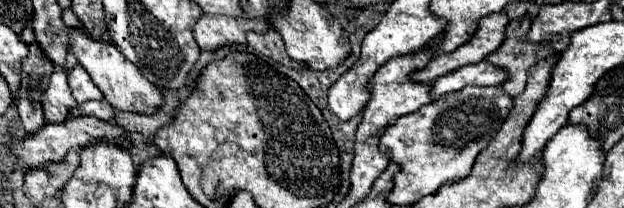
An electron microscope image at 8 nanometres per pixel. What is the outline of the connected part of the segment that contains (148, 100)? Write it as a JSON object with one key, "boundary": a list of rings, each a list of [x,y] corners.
{"boundary":[[[70,30],[70,44],[72,44],[74,56],[86,68],[92,82],[100,88],[100,92],[104,94],[104,100],[112,108],[116,108],[120,112],[154,114],[164,104],[160,90],[156,86],[152,86],[132,62],[126,62],[126,58],[120,54],[120,50],[116,50],[116,46],[96,42],[82,30]]]}

